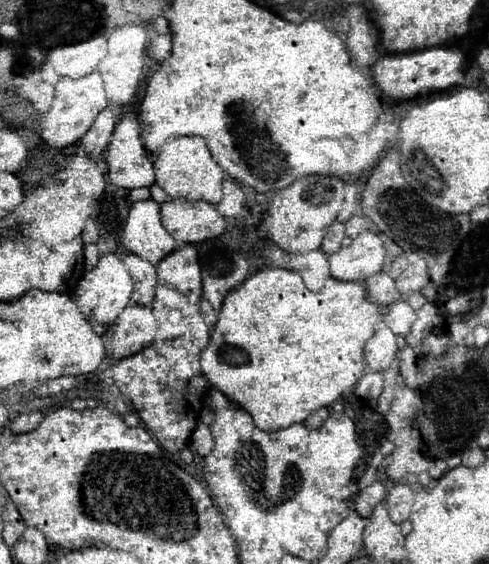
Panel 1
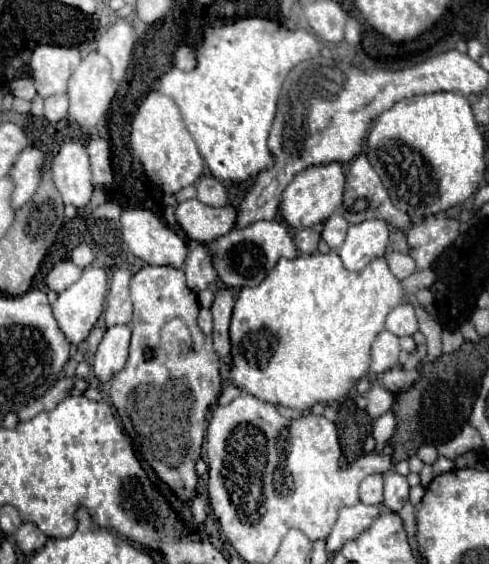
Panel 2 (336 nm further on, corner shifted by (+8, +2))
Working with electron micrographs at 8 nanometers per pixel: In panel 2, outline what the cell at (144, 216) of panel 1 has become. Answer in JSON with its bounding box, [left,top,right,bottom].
[121,208,187,268]

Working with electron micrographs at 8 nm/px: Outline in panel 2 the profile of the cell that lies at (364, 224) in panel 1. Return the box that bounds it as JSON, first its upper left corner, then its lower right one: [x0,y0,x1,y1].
[321,212,349,250]

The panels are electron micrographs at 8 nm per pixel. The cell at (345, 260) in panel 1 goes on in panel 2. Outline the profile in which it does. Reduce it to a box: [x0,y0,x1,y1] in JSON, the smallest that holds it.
[337,220,389,270]

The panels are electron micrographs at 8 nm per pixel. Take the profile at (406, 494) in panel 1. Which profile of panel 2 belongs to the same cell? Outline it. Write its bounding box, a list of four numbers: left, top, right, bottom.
[383,470,409,512]

